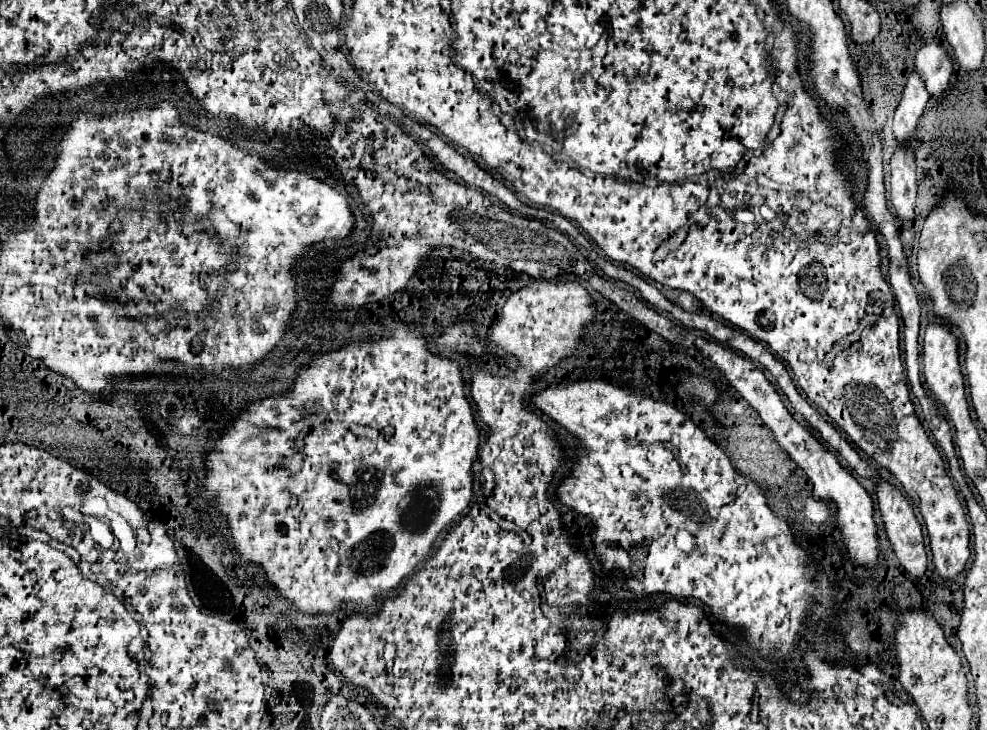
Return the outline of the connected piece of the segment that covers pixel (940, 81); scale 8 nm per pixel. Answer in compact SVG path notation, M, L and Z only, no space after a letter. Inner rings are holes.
M937 43L919 49L915 57L915 69L933 99L941 97L943 91L949 87L949 79L953 75L953 63L947 51Z

